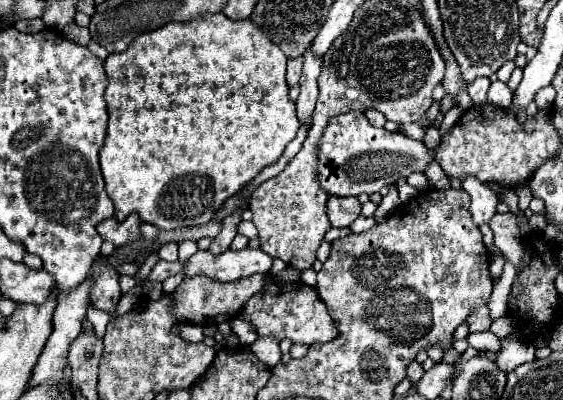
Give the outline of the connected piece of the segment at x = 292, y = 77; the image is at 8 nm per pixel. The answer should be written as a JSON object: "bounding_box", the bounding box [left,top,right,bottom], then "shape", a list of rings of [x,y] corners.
{"bounding_box":[287,58,303,86],"shape":[[[293,58],[287,64],[287,84],[295,86],[301,78],[301,68],[303,68],[303,58]]]}

